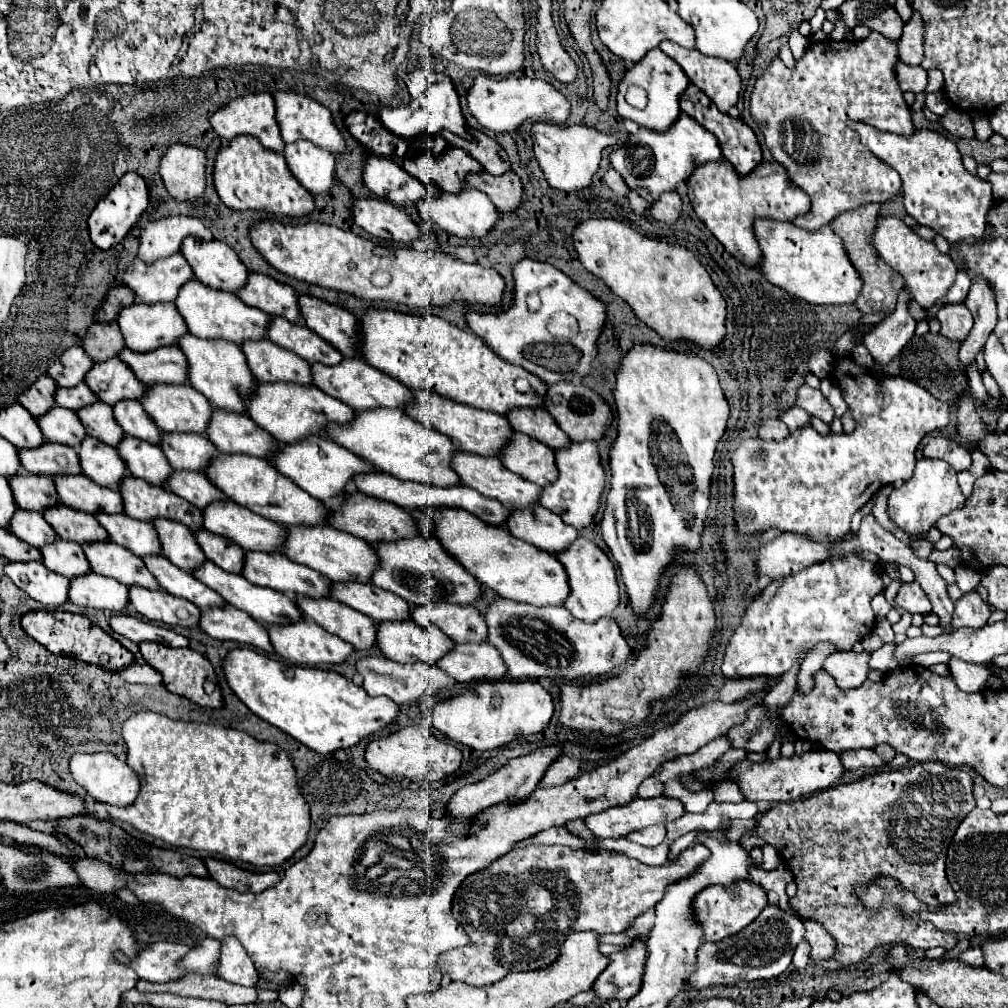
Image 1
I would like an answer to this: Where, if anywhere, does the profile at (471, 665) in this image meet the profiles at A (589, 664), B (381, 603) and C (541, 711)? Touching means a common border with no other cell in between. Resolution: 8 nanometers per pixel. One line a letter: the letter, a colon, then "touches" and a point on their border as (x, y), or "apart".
A: touches (500, 655)
B: apart
C: touches (492, 680)

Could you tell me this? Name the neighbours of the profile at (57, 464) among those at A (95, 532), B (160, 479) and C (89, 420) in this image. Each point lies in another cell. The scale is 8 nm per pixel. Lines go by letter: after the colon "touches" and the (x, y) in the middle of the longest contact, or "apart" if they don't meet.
A: apart
B: apart
C: apart

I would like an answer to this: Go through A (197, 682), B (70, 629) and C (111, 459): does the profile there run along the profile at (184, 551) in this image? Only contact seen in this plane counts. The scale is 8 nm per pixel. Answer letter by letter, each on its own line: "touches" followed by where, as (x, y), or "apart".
A: apart
B: apart
C: apart

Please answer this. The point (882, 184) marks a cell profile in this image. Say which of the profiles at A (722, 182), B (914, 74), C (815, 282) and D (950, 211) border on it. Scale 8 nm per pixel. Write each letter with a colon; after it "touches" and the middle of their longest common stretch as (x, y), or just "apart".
A: touches (798, 187)
B: touches (899, 85)
C: touches (807, 229)
D: touches (871, 151)

